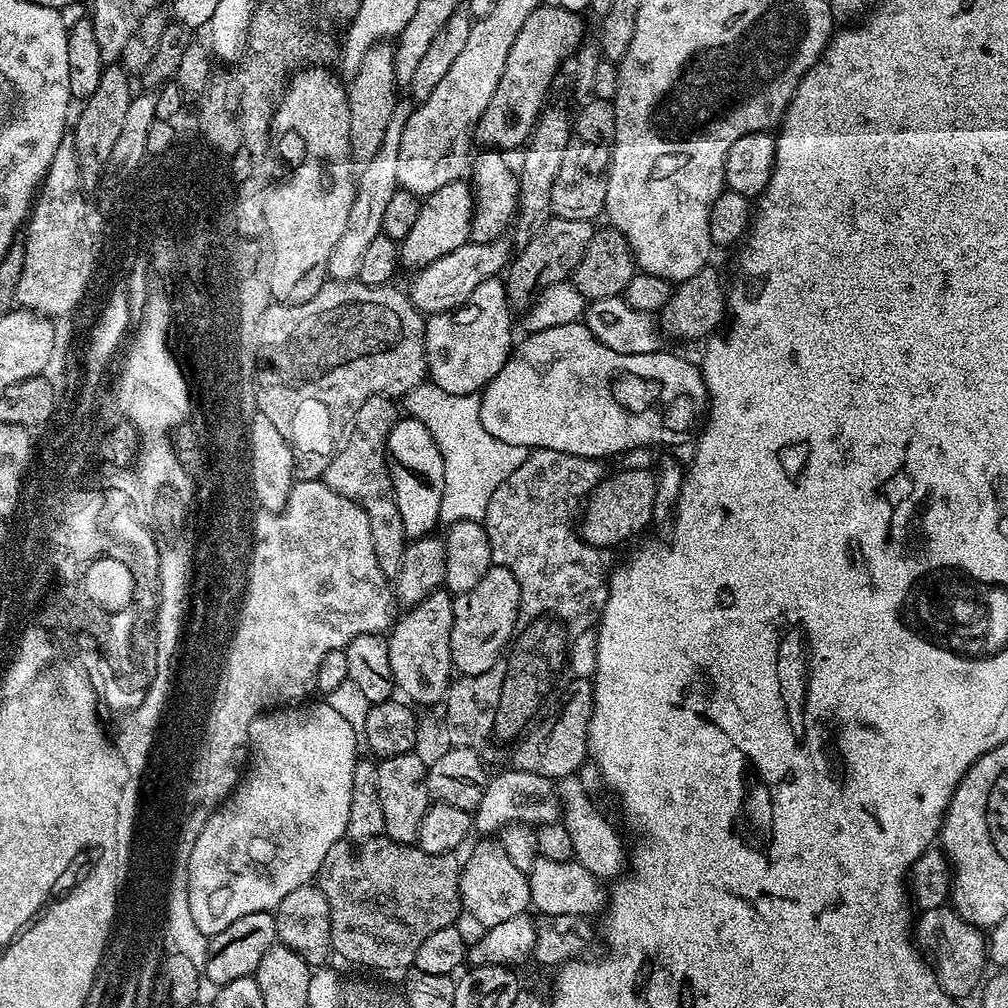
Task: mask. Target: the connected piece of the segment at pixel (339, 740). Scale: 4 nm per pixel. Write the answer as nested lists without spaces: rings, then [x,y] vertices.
[[[326,702],[312,703],[280,706],[253,718],[248,727],[250,759],[247,761],[246,771],[243,773],[240,783],[236,785],[236,789],[232,791],[232,795],[211,813],[209,821],[203,827],[202,834],[194,843],[188,864],[190,911],[198,928],[202,930],[202,934],[209,938],[226,930],[226,926],[230,926],[230,922],[238,922],[238,918],[246,918],[246,914],[272,912],[278,906],[278,902],[282,902],[282,898],[286,898],[286,894],[298,890],[298,886],[313,883],[317,879],[326,854],[330,854],[330,846],[334,846],[334,842],[345,839],[346,822],[350,818],[350,790],[354,782],[354,766],[358,759],[354,730],[350,730],[346,718],[342,718],[334,711],[334,706],[330,706]]]

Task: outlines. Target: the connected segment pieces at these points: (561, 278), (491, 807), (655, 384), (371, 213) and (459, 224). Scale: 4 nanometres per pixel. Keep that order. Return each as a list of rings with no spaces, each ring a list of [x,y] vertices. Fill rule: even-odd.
[[[553,218],[542,226],[534,238],[523,245],[520,253],[511,257],[506,269],[506,287],[508,302],[513,309],[527,310],[531,308],[534,297],[555,284],[565,283],[573,275],[575,268],[582,260],[590,238],[594,231],[593,221],[578,218]]]
[[[507,770],[501,776],[493,775],[489,779],[482,802],[474,813],[474,828],[478,833],[496,834],[509,824],[554,824],[561,819],[560,797],[553,781],[533,772]]]
[[[582,322],[567,324],[566,326],[552,326],[550,330],[533,332],[523,337],[518,347],[508,357],[508,361],[494,374],[494,378],[484,387],[480,397],[480,417],[482,426],[486,426],[486,434],[498,438],[498,442],[506,442],[510,446],[522,446],[526,450],[545,448],[546,450],[562,450],[566,454],[585,456],[587,460],[600,460],[604,456],[619,457],[621,454],[635,448],[648,448],[652,444],[684,444],[688,439],[701,431],[708,414],[708,387],[704,384],[704,373],[696,368],[684,356],[675,356],[672,352],[661,350],[650,354],[618,354],[610,350],[610,346],[602,346],[594,334]]]
[[[397,101],[389,125],[386,126],[385,137],[378,153],[364,165],[357,175],[355,200],[351,204],[350,215],[346,220],[346,227],[342,238],[338,238],[334,250],[328,259],[328,276],[333,280],[355,280],[358,274],[358,265],[362,263],[362,253],[371,245],[371,240],[382,234],[382,217],[386,214],[387,204],[391,195],[399,187],[398,153],[402,142],[402,130],[411,116],[411,107],[405,106],[404,101]]]
[[[461,178],[454,182],[446,182],[439,190],[434,190],[429,196],[423,197],[418,210],[418,218],[406,234],[404,240],[399,241],[400,262],[406,269],[419,270],[458,250],[458,246],[469,243],[472,235],[472,206],[474,192],[467,179]]]

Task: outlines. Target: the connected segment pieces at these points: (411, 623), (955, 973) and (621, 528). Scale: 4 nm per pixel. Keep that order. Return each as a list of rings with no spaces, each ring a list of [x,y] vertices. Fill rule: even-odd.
[[[447,590],[432,592],[422,602],[407,609],[403,613],[405,616],[401,620],[399,617],[387,633],[390,670],[394,670],[394,682],[399,695],[413,705],[439,705],[448,695],[454,679],[450,650],[450,630],[454,626],[453,599],[453,593]]]
[[[945,906],[920,912],[914,924],[914,939],[935,968],[938,982],[946,994],[964,1002],[976,987],[976,991],[981,987],[985,979],[984,964],[989,963],[986,936],[981,929],[961,918],[955,908]]]
[[[649,469],[617,471],[613,476],[612,473],[605,475],[604,479],[596,485],[594,495],[583,509],[584,517],[582,512],[578,520],[578,531],[583,540],[601,550],[609,550],[608,548],[614,547],[615,544],[638,535],[647,524],[653,523],[655,475]]]

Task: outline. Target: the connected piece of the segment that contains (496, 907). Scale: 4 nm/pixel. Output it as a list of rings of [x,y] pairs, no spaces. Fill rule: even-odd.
[[[492,838],[480,843],[467,858],[460,871],[459,892],[463,911],[480,924],[481,929],[493,928],[509,918],[523,915],[531,907],[527,873],[518,869],[507,857],[499,841]]]

